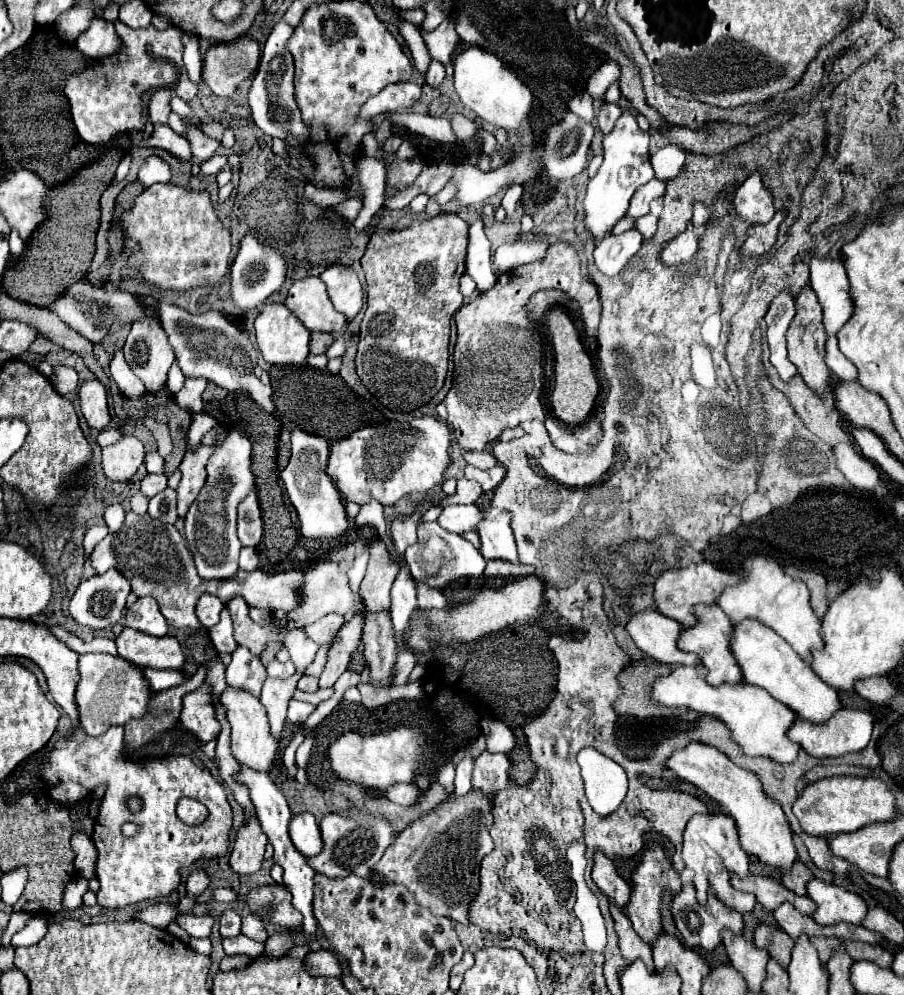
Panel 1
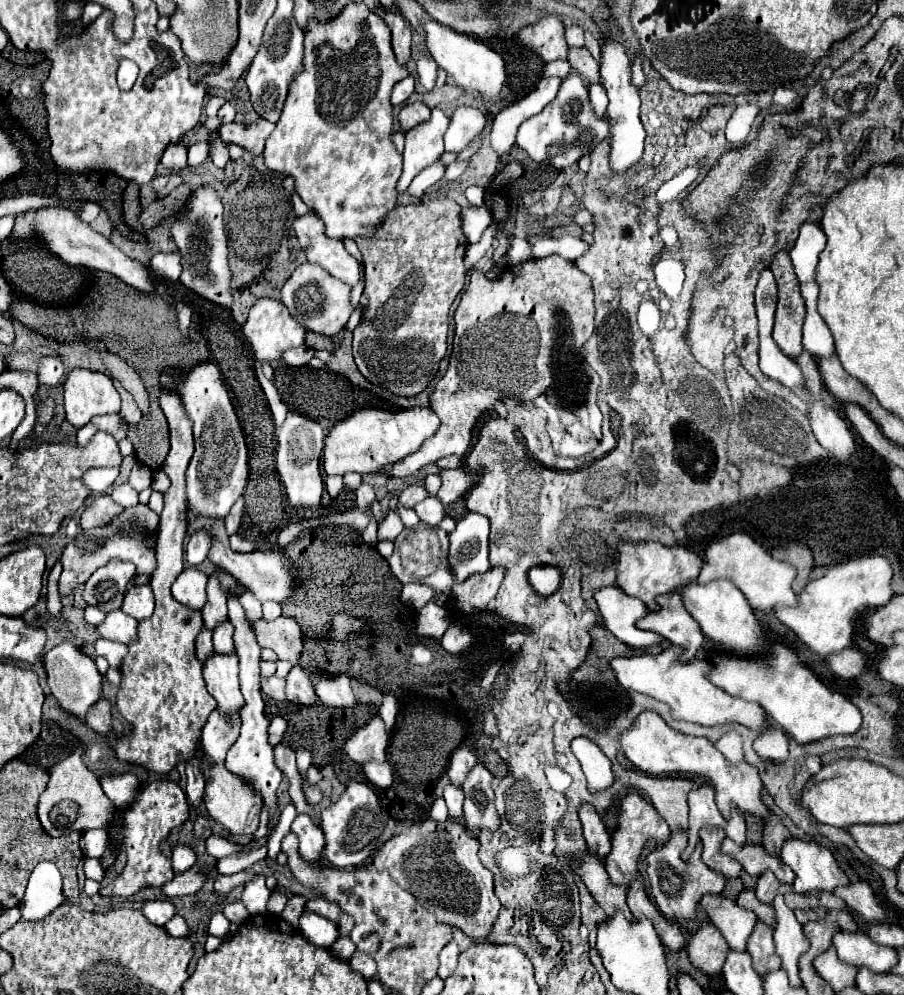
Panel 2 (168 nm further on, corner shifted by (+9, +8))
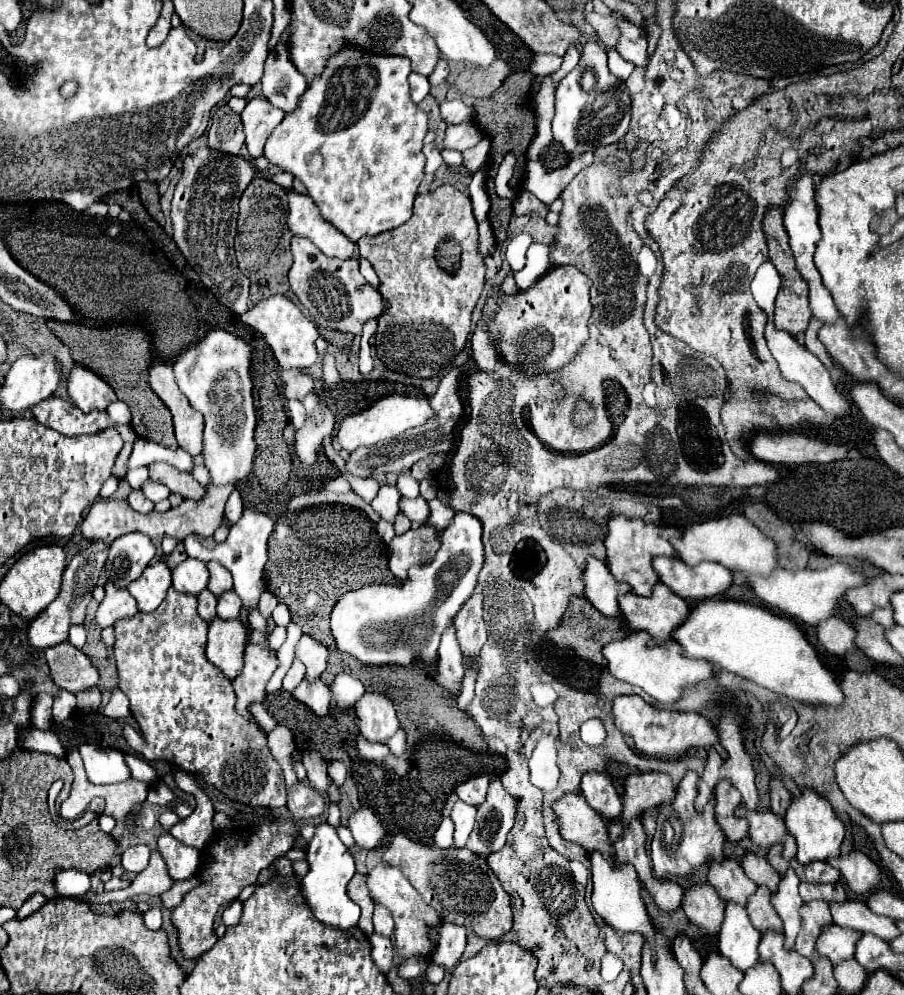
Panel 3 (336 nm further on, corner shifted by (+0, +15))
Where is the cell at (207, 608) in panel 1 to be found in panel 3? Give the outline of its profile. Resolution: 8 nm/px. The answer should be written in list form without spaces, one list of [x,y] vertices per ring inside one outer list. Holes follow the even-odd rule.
[[[184,559],[172,569],[172,587],[180,593],[196,595],[208,585],[208,569],[204,561]]]

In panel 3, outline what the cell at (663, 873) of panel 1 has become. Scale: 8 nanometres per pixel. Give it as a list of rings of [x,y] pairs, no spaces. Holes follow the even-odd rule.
[[[646,771],[630,775],[624,783],[624,791],[624,811],[620,815],[624,825],[628,825],[628,821],[632,821],[634,817],[642,815],[642,811],[646,811],[648,807],[660,807],[660,803],[664,801],[674,801],[674,787],[668,773]]]

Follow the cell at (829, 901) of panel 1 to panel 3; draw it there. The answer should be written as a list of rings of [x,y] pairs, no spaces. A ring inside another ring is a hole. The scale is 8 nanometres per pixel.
[[[800,789],[798,797],[792,797],[792,803],[786,809],[784,815],[786,827],[796,837],[798,843],[798,861],[800,863],[812,863],[814,859],[826,861],[828,857],[840,855],[840,843],[844,839],[844,823],[836,817],[830,801],[816,793],[814,789]]]

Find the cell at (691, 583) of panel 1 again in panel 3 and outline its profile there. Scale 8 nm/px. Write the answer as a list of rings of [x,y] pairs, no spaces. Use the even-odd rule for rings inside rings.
[[[610,517],[608,519],[608,535],[604,539],[606,547],[606,565],[608,571],[622,583],[628,583],[634,593],[642,597],[650,597],[654,583],[658,583],[658,575],[652,569],[652,557],[668,555],[676,557],[670,537],[678,535],[678,529],[666,525],[644,523],[642,519],[628,519],[628,517]]]

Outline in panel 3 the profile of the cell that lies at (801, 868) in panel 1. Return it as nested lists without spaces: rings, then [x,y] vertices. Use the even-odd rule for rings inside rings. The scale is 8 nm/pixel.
[[[772,777],[772,781],[770,781],[770,801],[772,801],[772,811],[778,813],[780,817],[784,817],[784,813],[790,805],[790,793],[784,787],[780,777]]]

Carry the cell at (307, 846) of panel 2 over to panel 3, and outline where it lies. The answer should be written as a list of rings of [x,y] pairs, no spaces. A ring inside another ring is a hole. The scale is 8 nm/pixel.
[[[318,823],[316,833],[308,845],[308,863],[310,871],[302,879],[302,893],[306,903],[312,907],[318,921],[338,927],[338,929],[350,929],[360,919],[360,907],[346,895],[346,885],[356,873],[354,857],[350,849],[340,841],[336,829],[328,823]]]

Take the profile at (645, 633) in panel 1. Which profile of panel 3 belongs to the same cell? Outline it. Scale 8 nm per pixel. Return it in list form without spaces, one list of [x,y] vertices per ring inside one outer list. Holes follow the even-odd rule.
[[[588,557],[584,573],[580,577],[584,583],[584,597],[606,617],[620,617],[618,601],[616,597],[630,591],[630,585],[622,585],[620,581],[614,581],[610,573],[606,573],[606,563]]]

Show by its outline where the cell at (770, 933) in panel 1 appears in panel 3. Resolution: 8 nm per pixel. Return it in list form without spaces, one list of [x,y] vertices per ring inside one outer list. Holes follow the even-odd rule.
[[[748,851],[742,859],[742,867],[746,875],[756,883],[756,885],[766,885],[772,893],[778,889],[780,875],[774,871],[774,867],[768,863],[768,859],[758,857],[754,851]]]

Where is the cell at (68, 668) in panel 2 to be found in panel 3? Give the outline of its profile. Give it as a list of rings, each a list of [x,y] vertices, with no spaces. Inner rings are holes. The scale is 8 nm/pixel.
[[[62,643],[62,645],[46,649],[44,657],[50,667],[50,675],[54,683],[60,689],[66,689],[70,693],[90,689],[100,679],[94,663],[70,643]]]

